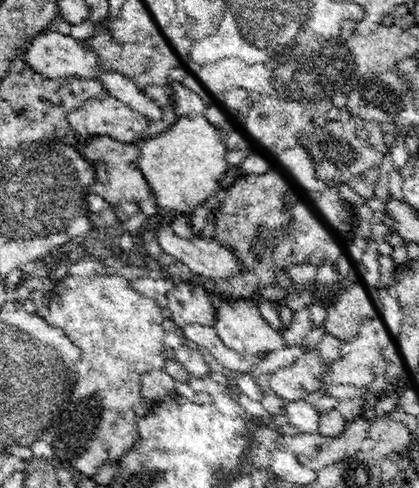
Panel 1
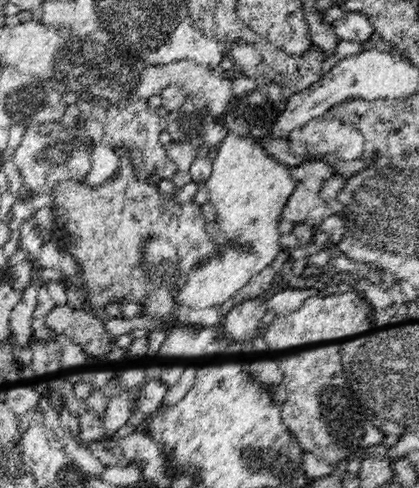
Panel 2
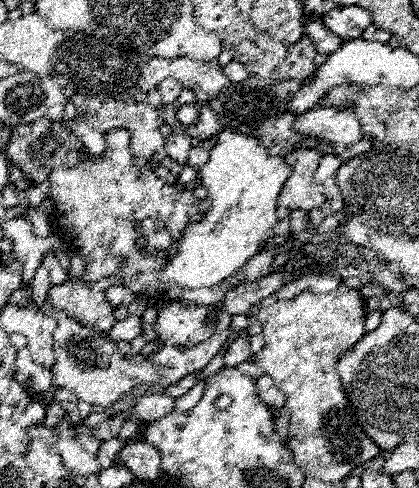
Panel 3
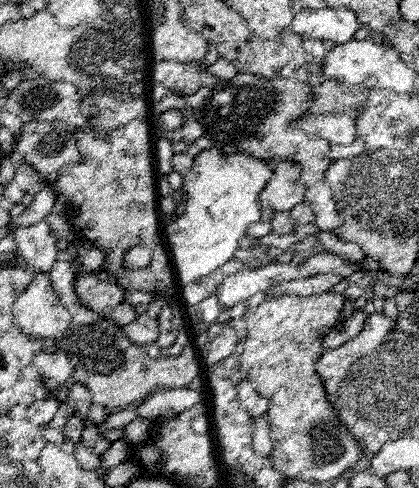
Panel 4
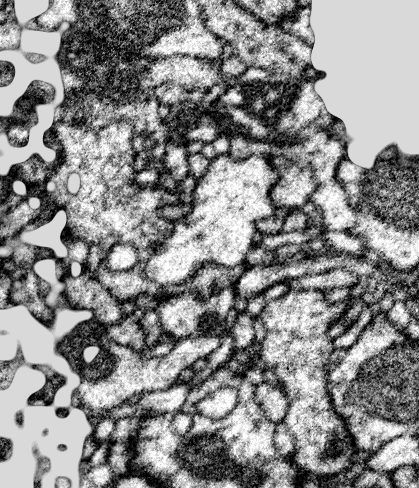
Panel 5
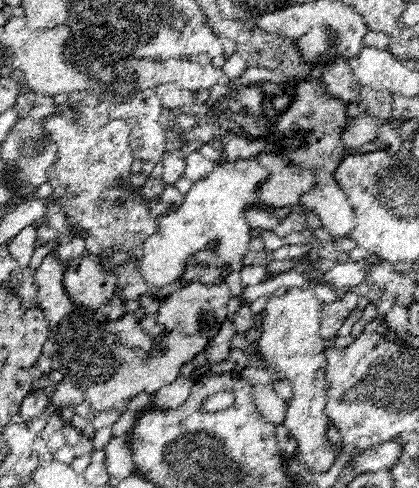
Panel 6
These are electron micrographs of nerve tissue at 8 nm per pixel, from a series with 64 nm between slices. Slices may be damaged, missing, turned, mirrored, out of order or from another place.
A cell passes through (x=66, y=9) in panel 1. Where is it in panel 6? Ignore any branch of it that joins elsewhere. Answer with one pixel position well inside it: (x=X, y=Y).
(x=324, y=30)

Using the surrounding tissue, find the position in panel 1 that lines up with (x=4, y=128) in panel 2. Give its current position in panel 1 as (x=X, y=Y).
(x=403, y=129)

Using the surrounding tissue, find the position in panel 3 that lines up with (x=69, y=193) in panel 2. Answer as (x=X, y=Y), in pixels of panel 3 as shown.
(x=67, y=181)

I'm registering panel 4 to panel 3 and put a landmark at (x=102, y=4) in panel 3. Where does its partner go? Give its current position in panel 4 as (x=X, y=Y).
(x=121, y=2)

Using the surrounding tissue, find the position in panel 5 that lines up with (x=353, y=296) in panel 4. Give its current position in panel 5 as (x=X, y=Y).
(x=365, y=295)

